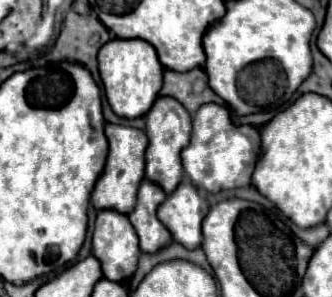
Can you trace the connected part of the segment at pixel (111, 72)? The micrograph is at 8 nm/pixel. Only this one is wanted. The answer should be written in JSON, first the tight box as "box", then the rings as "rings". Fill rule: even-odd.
{"box":[99,39,163,119],"rings":[[[111,39],[99,49],[99,73],[107,101],[115,115],[125,119],[143,117],[155,103],[163,85],[163,65],[143,39]]]}

